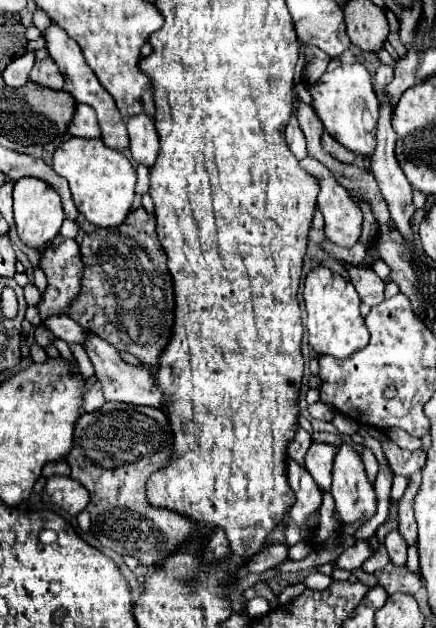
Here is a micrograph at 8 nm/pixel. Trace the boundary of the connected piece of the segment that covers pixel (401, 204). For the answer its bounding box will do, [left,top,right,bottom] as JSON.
[371,97,415,245]

